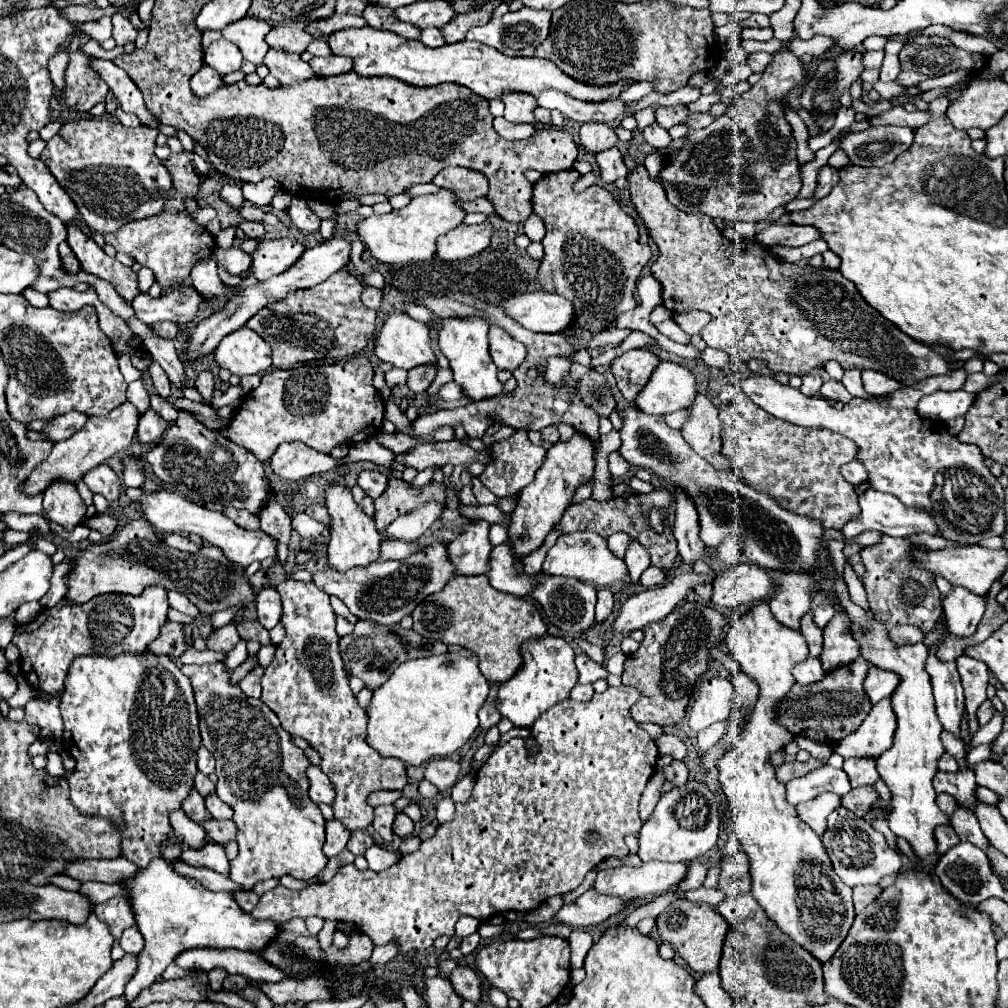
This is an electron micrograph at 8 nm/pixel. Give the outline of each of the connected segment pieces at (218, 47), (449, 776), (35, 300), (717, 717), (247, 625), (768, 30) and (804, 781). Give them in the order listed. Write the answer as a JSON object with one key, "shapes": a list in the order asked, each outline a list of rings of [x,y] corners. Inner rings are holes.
{"shapes":[[[[220,38],[220,40],[212,42],[206,48],[204,62],[208,66],[212,66],[220,76],[224,76],[224,74],[240,70],[240,66],[242,66],[242,54],[240,54],[238,46],[234,46],[232,42]]],[[[448,758],[430,760],[430,762],[426,764],[424,778],[426,778],[428,782],[432,782],[440,792],[446,792],[446,790],[450,790],[450,788],[456,784],[458,772],[460,772],[460,766],[458,766],[458,762],[454,762],[454,760],[448,760]]],[[[30,288],[24,290],[24,296],[26,296],[26,300],[28,300],[32,306],[36,306],[36,308],[44,308],[44,306],[50,304],[46,294],[38,294],[36,290],[30,290]]],[[[720,676],[702,678],[696,700],[694,700],[694,704],[690,708],[690,716],[688,716],[690,728],[700,732],[700,730],[708,728],[710,724],[728,718],[732,694],[734,694],[734,690],[732,690],[730,680],[724,680]]],[[[244,620],[236,628],[238,628],[240,638],[244,638],[244,640],[256,640],[262,646],[272,644],[268,630],[264,630],[264,626],[260,626],[260,622],[256,622],[256,620]]],[[[771,27],[744,28],[741,36],[743,40],[768,41],[773,38],[773,30]]],[[[828,764],[808,772],[806,776],[800,776],[786,784],[786,798],[790,804],[800,804],[810,798],[816,798],[822,792],[834,792],[838,796],[844,796],[850,792],[850,780],[844,770],[832,768]]]]}

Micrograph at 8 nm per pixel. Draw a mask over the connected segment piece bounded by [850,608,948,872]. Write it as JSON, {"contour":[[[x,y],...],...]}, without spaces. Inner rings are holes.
{"contour":[[[870,608],[866,610],[866,626],[858,626],[852,622],[852,634],[856,642],[860,644],[860,654],[876,668],[890,670],[900,676],[898,688],[892,692],[890,702],[892,710],[898,720],[898,728],[894,734],[894,744],[888,752],[884,752],[878,760],[878,774],[888,784],[892,792],[892,814],[888,816],[890,830],[902,838],[906,838],[912,846],[912,850],[922,858],[924,870],[930,872],[938,852],[936,852],[936,840],[934,840],[934,828],[948,822],[948,816],[940,812],[934,798],[934,786],[932,778],[938,772],[938,758],[944,754],[944,746],[940,742],[942,724],[936,716],[936,702],[932,694],[932,682],[928,678],[928,672],[924,670],[924,662],[928,660],[928,644],[908,644],[908,646],[896,646],[890,640],[888,624],[880,622]]]}

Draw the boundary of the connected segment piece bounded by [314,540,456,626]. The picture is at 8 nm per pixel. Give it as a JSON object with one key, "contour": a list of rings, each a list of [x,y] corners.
{"contour":[[[436,540],[404,560],[372,562],[368,566],[356,566],[344,574],[332,568],[316,572],[314,584],[332,596],[338,596],[354,616],[388,626],[398,624],[404,616],[412,614],[418,602],[434,592],[440,592],[454,576],[456,568],[448,562],[448,542]]]}

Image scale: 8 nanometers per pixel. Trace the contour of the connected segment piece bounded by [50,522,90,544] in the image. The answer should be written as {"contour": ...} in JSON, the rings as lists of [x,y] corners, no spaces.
{"contour":[[[54,522],[50,524],[52,526],[52,530],[56,532],[56,534],[60,534],[64,540],[68,540],[68,542],[82,542],[82,540],[86,540],[88,538],[88,534],[90,534],[90,530],[86,528],[86,526],[74,526],[72,530],[64,530],[64,526],[56,526]]]}

